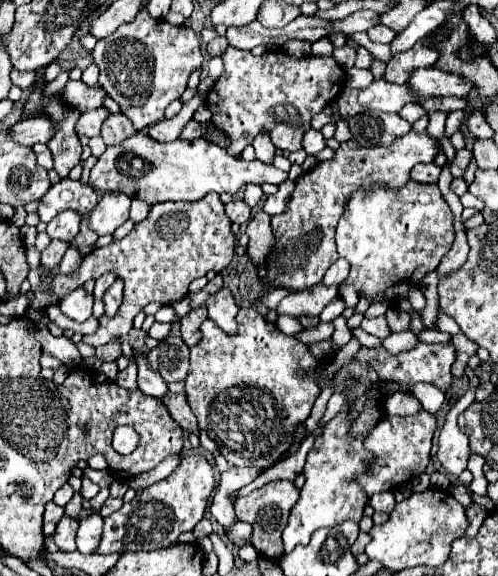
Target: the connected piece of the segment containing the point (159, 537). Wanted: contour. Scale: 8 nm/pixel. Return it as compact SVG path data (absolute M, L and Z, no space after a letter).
M189 455L181 459L177 469L167 479L143 489L143 493L131 503L123 503L119 511L105 517L103 539L95 553L107 555L125 551L155 551L177 543L181 533L191 531L203 519L213 489L213 469L205 457Z

